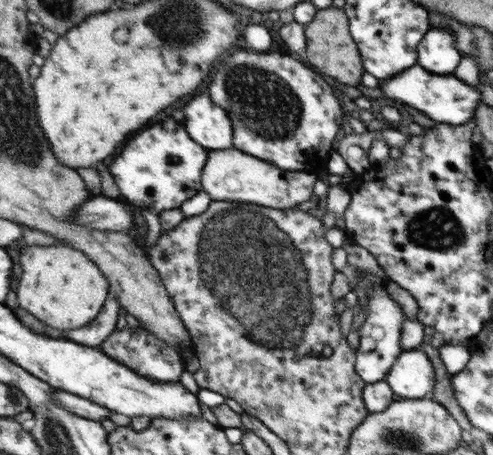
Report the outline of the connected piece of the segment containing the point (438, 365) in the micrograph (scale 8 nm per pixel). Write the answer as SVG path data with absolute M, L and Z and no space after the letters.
M421 343L418 350L426 354L426 359L430 361L430 367L432 367L432 372L434 372L434 388L432 388L432 393L429 394L432 400L436 400L436 403L445 407L448 414L456 421L456 424L462 429L470 430L470 423L464 413L462 413L462 408L458 405L458 400L454 398L452 389L450 389L450 377L451 374L446 372L444 365L439 359L439 354L437 349L433 349L429 343Z

